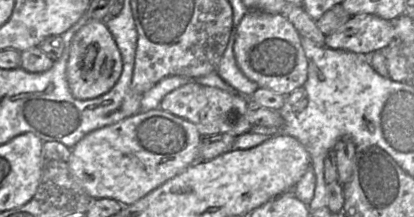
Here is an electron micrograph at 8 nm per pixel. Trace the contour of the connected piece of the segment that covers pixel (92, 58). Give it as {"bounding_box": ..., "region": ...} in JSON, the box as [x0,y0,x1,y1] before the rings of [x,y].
{"bounding_box":[66,20,122,100],"region":[[[91,20],[74,35],[66,69],[67,82],[74,98],[90,100],[109,92],[120,78],[122,69],[121,53],[104,21]]]}

